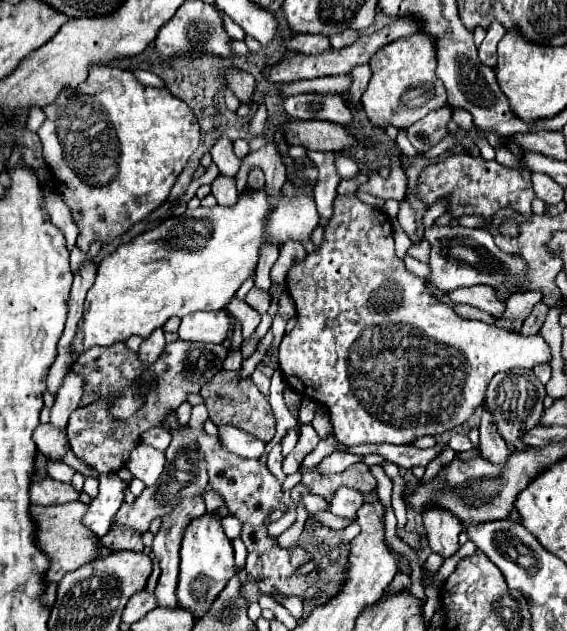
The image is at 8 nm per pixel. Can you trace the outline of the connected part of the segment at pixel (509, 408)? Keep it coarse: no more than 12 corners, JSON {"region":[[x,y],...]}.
{"region":[[533,371],[497,373],[483,407],[515,451],[539,425],[545,385]]}

